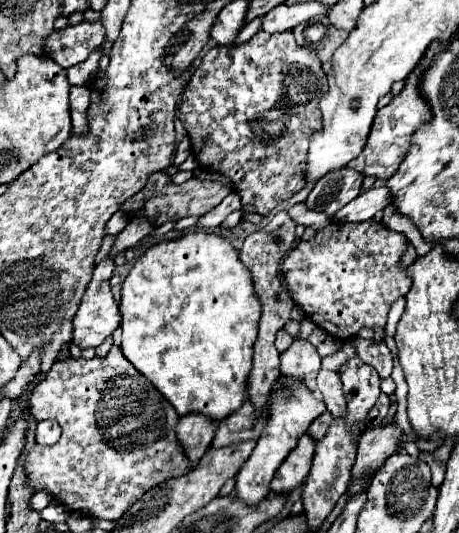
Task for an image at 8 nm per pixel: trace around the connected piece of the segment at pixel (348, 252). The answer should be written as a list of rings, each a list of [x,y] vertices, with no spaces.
[[[371,219],[363,223],[329,223],[317,231],[315,239],[301,241],[293,251],[289,251],[281,271],[291,297],[305,311],[305,315],[329,335],[349,339],[355,337],[363,327],[385,327],[391,303],[407,295],[411,277],[407,275],[407,269],[399,265],[405,249],[405,235],[387,229],[383,223],[373,223]]]

